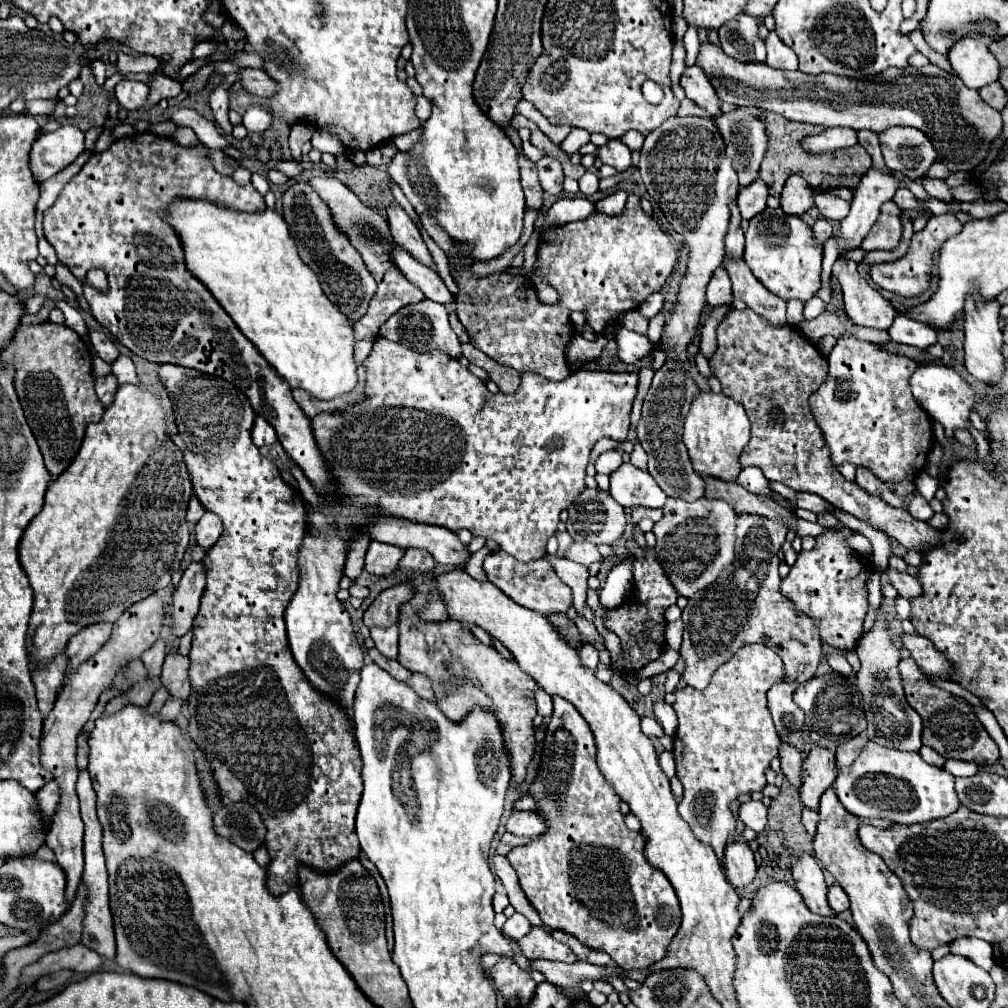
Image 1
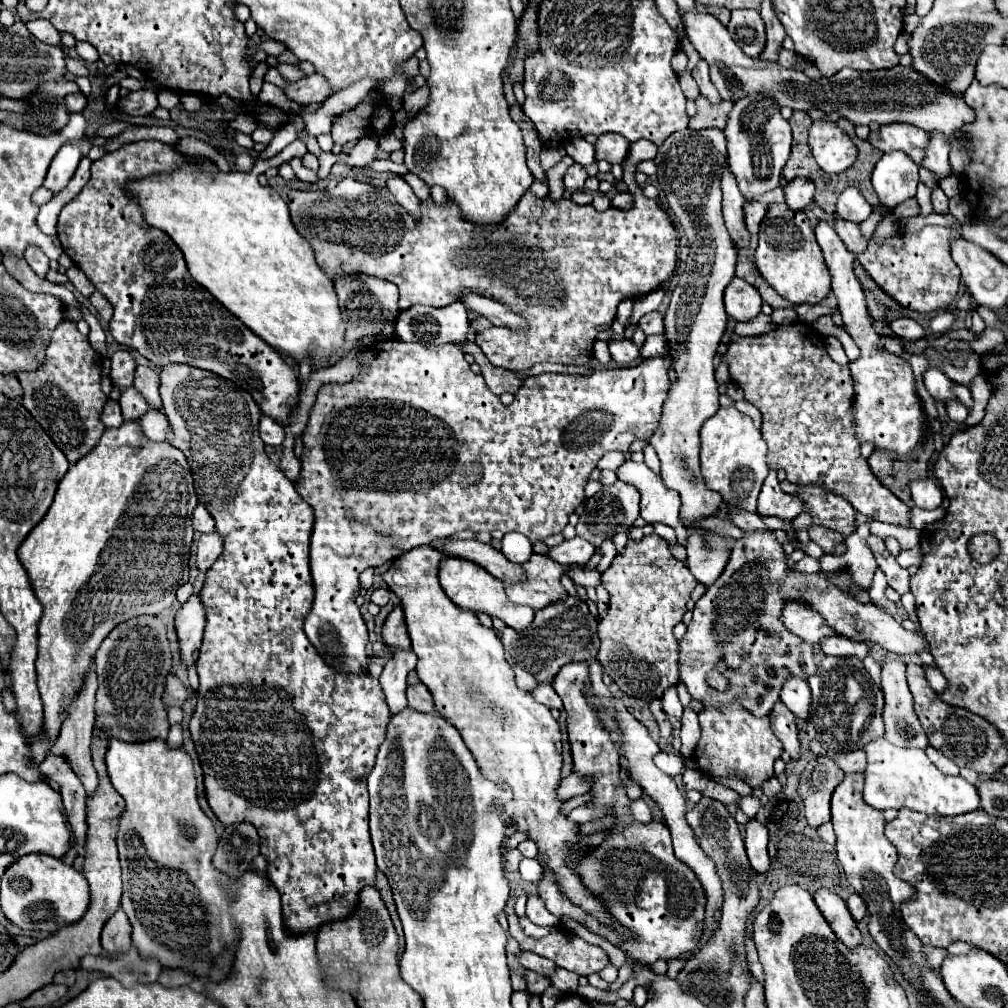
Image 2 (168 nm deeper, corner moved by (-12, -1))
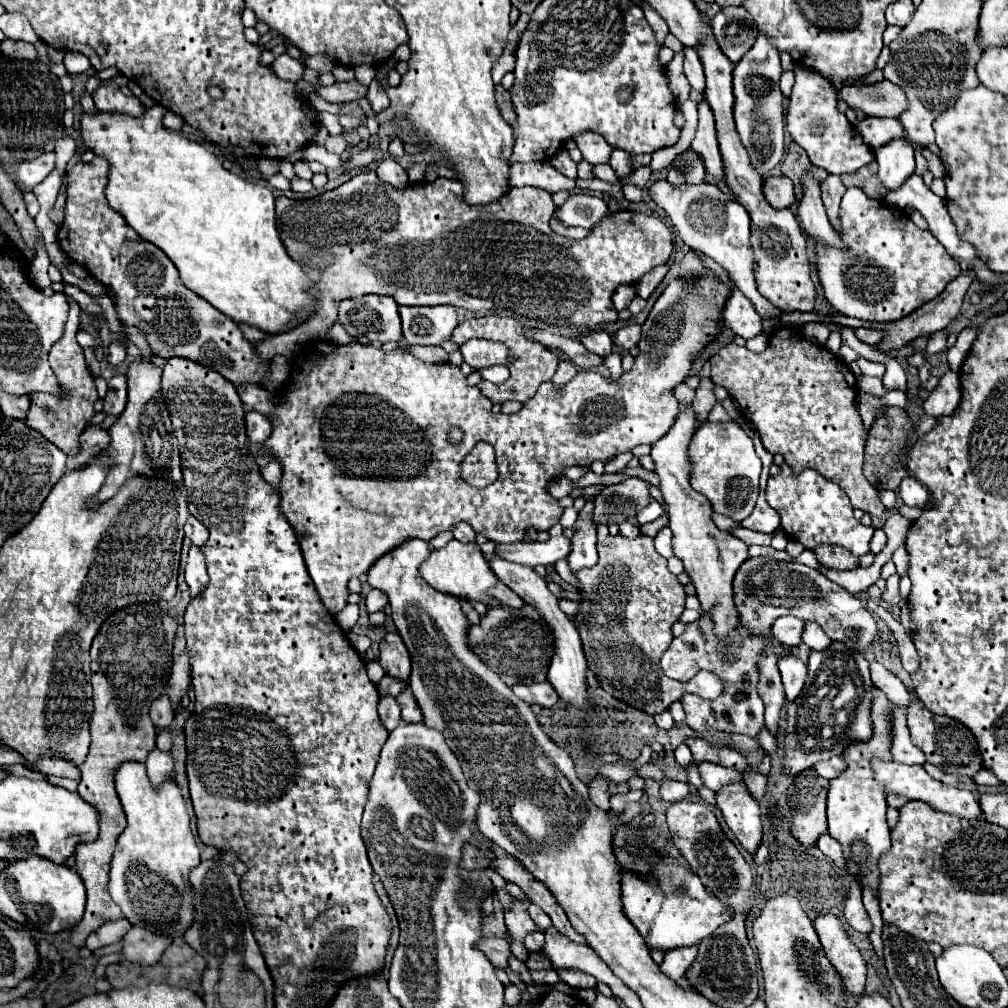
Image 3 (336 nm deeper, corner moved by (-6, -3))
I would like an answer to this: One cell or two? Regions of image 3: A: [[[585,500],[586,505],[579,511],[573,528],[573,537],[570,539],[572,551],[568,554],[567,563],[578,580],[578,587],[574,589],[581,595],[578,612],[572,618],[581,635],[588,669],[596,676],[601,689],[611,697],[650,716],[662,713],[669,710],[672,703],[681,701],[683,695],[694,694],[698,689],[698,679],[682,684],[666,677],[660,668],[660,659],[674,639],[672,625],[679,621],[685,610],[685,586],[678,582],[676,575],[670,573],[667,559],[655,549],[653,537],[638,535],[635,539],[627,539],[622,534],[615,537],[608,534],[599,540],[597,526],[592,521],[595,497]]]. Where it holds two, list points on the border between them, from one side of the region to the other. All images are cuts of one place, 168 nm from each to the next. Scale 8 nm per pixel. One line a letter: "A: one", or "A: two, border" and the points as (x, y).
A: two, border (598, 539), (596, 541), (597, 560), (595, 563), (592, 566), (581, 568), (574, 572)

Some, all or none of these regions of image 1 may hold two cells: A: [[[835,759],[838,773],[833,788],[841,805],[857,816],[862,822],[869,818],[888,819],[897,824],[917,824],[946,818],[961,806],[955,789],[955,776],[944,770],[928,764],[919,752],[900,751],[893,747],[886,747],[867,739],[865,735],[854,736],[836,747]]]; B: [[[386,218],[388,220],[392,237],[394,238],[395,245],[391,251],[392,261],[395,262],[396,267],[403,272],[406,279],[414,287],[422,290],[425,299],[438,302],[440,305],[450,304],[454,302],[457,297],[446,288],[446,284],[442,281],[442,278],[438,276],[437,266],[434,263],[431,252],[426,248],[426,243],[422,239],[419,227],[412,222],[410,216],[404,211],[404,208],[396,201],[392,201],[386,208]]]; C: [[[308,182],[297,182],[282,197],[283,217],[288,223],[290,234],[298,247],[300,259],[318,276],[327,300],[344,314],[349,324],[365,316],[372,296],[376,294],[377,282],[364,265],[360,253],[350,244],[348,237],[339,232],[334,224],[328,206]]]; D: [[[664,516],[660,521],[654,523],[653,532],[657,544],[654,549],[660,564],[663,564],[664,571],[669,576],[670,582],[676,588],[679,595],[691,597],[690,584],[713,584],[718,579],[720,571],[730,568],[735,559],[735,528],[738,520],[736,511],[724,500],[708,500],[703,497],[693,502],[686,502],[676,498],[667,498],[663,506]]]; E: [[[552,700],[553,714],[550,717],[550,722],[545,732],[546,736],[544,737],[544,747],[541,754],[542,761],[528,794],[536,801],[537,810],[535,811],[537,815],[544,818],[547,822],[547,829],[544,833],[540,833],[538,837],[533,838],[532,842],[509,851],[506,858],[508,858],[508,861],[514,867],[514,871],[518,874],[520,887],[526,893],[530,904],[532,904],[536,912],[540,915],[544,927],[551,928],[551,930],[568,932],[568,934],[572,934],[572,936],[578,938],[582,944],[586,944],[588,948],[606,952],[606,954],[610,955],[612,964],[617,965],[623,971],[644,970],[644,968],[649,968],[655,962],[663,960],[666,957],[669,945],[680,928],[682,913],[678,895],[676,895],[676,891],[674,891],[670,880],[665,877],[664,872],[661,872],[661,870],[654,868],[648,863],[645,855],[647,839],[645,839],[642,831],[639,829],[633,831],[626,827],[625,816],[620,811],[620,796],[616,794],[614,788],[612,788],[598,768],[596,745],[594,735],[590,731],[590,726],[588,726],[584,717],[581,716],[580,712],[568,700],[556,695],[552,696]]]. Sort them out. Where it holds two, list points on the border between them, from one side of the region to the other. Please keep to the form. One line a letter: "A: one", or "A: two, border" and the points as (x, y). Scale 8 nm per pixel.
A: two, border (869, 741), (849, 765), (838, 768)
B: two, border (395, 245), (398, 244), (413, 257), (436, 271)
C: one
D: one
E: one

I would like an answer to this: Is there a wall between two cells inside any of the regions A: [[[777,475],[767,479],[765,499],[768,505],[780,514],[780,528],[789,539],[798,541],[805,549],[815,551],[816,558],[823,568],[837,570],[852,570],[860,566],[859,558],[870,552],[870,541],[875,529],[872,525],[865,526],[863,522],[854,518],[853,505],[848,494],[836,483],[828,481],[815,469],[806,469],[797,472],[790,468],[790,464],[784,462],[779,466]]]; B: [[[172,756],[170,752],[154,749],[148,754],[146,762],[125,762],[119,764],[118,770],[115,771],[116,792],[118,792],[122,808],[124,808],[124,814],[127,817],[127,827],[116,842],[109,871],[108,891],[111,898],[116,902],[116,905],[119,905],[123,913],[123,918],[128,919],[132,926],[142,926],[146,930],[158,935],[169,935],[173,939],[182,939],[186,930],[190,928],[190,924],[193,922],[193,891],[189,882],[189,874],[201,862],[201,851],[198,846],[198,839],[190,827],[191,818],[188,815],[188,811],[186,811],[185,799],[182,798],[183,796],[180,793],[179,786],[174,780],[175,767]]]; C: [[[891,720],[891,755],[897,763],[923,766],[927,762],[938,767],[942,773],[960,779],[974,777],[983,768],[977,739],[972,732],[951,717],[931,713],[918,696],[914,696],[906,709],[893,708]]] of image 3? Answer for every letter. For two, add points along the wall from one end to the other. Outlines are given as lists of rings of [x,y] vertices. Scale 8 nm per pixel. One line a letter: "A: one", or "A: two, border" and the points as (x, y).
A: two, border (814, 550), (820, 544), (838, 544), (858, 558)
B: two, border (144, 763), (146, 776), (153, 788), (156, 789), (166, 780), (173, 780)
C: two, border (906, 709), (906, 726), (910, 740), (921, 751), (927, 761)

